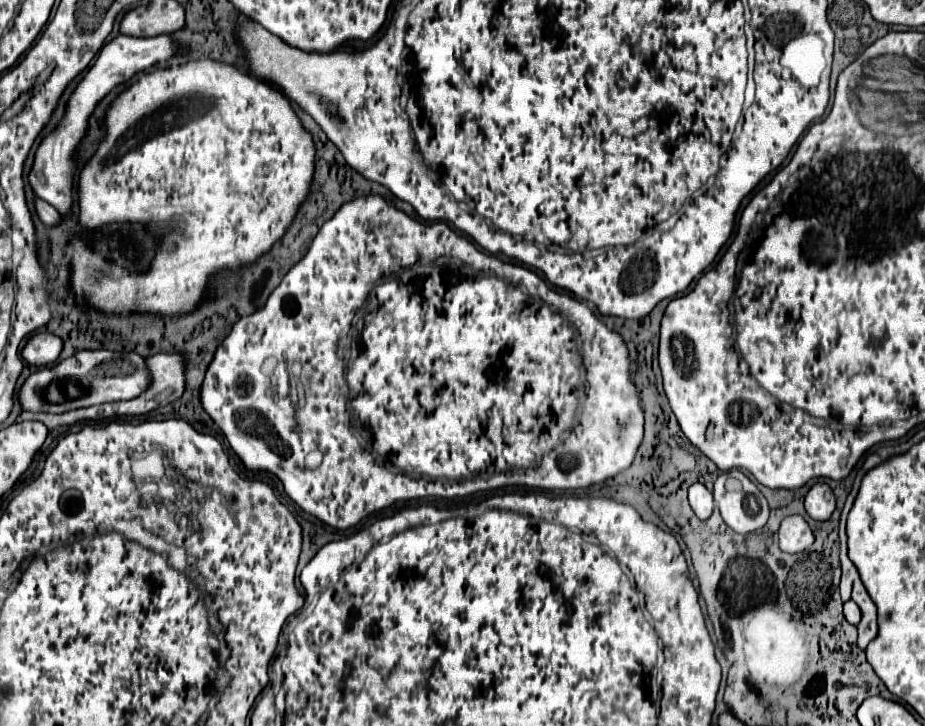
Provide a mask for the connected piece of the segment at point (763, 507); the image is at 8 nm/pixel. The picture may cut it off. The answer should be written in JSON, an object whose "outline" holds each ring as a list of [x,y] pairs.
{"outline":[[[731,469],[731,471],[725,471],[717,477],[715,481],[715,489],[713,489],[713,495],[715,495],[715,503],[717,507],[721,509],[721,517],[723,521],[735,529],[737,533],[751,533],[751,531],[757,531],[761,529],[767,519],[769,519],[769,505],[767,505],[767,499],[765,495],[759,491],[759,487],[739,469]]]}

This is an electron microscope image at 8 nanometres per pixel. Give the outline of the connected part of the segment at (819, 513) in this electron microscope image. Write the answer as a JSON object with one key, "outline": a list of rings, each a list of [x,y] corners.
{"outline":[[[815,483],[805,495],[805,509],[809,517],[817,521],[827,521],[835,511],[835,495],[827,483]]]}

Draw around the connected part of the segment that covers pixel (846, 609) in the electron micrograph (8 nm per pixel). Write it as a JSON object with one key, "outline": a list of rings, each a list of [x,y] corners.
{"outline":[[[847,601],[845,605],[843,605],[843,613],[845,613],[845,619],[849,621],[849,623],[853,623],[853,625],[857,625],[859,623],[859,607],[855,605],[855,601]]]}

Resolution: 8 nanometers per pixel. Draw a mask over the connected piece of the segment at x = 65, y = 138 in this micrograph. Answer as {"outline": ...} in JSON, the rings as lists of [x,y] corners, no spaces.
{"outline":[[[117,35],[115,39],[111,39],[109,43],[105,43],[101,47],[101,51],[97,53],[97,59],[93,63],[93,67],[85,73],[85,77],[79,81],[79,85],[73,89],[67,105],[65,105],[65,113],[59,121],[59,125],[47,133],[37,151],[35,151],[35,159],[33,159],[33,167],[27,175],[31,189],[35,191],[37,197],[45,199],[47,203],[51,203],[59,213],[67,213],[71,209],[73,203],[73,195],[71,195],[71,187],[73,187],[73,171],[75,165],[71,161],[71,155],[77,147],[77,143],[81,141],[85,129],[87,129],[87,119],[93,113],[95,105],[119,83],[131,79],[135,73],[149,69],[151,65],[171,57],[175,53],[175,45],[171,43],[169,35],[157,35],[157,37],[127,37],[127,35]]]}

